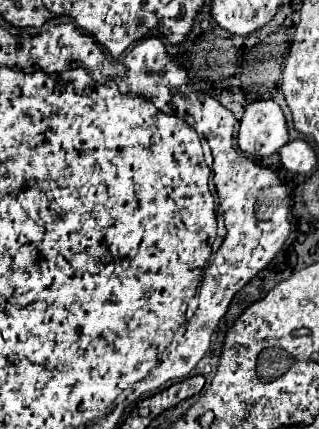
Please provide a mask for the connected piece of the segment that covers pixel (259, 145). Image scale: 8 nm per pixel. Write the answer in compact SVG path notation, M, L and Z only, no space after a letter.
M256 100L246 106L238 130L238 146L250 156L270 156L288 142L282 108L272 100Z

